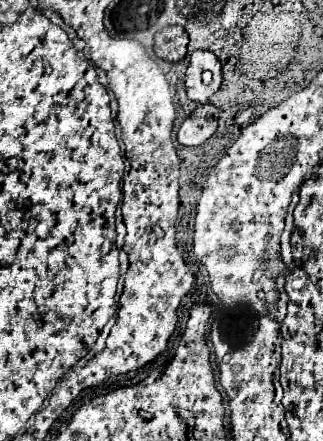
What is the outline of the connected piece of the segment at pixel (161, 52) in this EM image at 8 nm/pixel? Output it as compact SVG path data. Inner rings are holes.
M168 25L160 29L154 37L154 51L166 61L180 61L186 55L188 35L178 25Z

